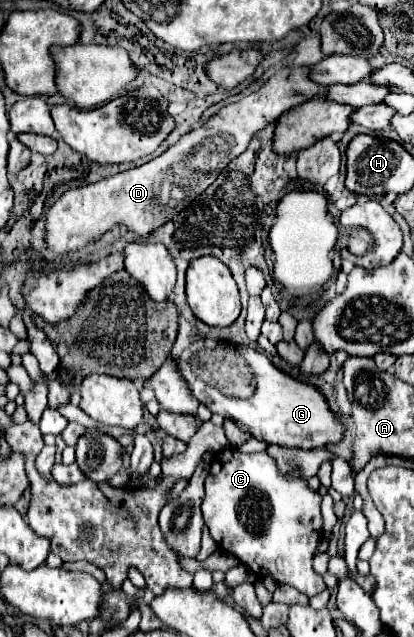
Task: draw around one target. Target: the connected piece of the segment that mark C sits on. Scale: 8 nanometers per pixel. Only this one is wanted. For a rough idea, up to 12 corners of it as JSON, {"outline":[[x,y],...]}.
{"outline":[[220,450],[202,516],[218,548],[308,598],[322,496],[266,452]]}

